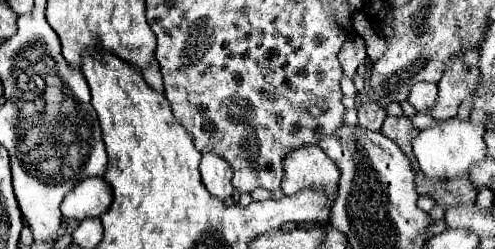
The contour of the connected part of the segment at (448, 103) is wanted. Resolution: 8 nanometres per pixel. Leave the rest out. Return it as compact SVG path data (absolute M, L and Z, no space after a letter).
M479 48L465 50L465 54L455 54L445 68L445 74L439 80L439 98L437 104L429 110L429 114L437 120L453 118L457 114L459 104L465 98L471 98L477 92L479 78Z

